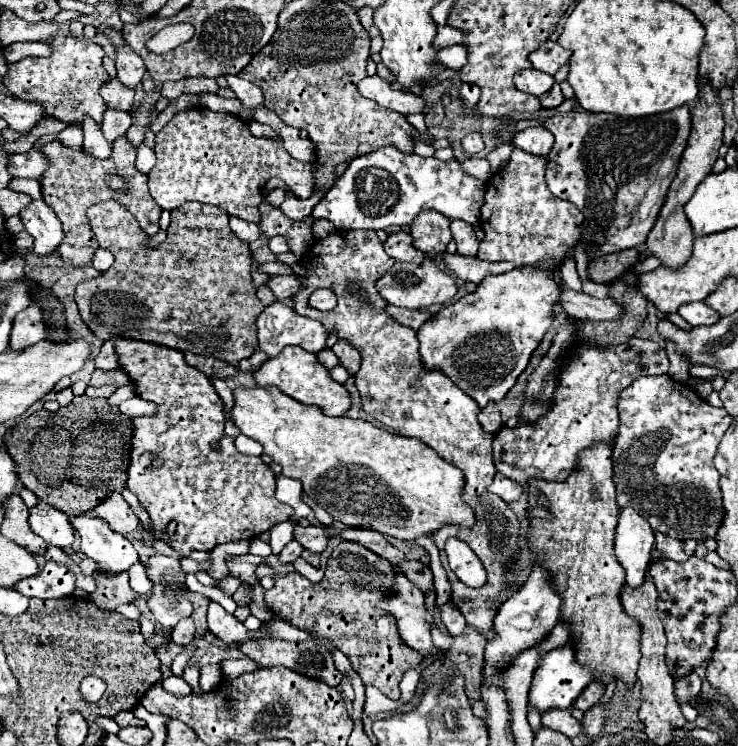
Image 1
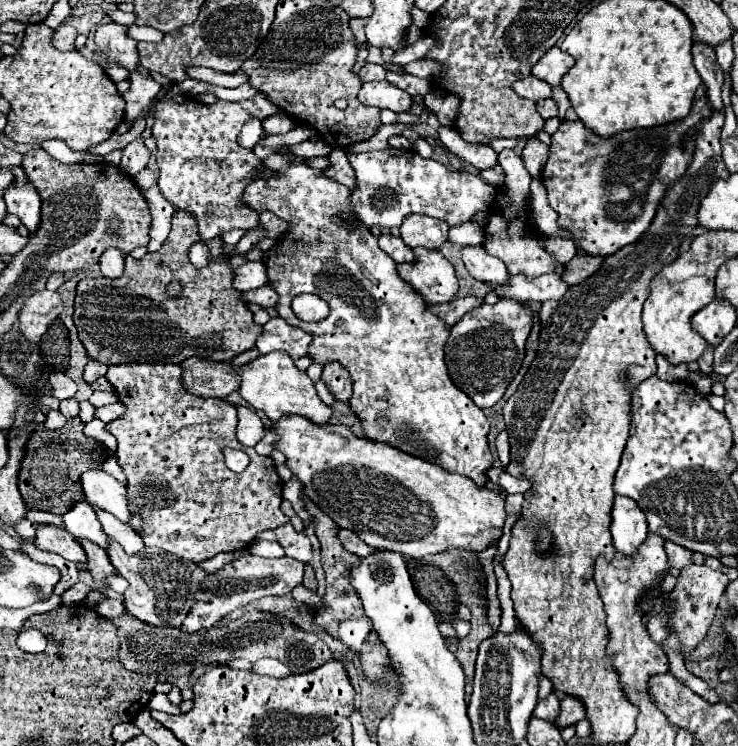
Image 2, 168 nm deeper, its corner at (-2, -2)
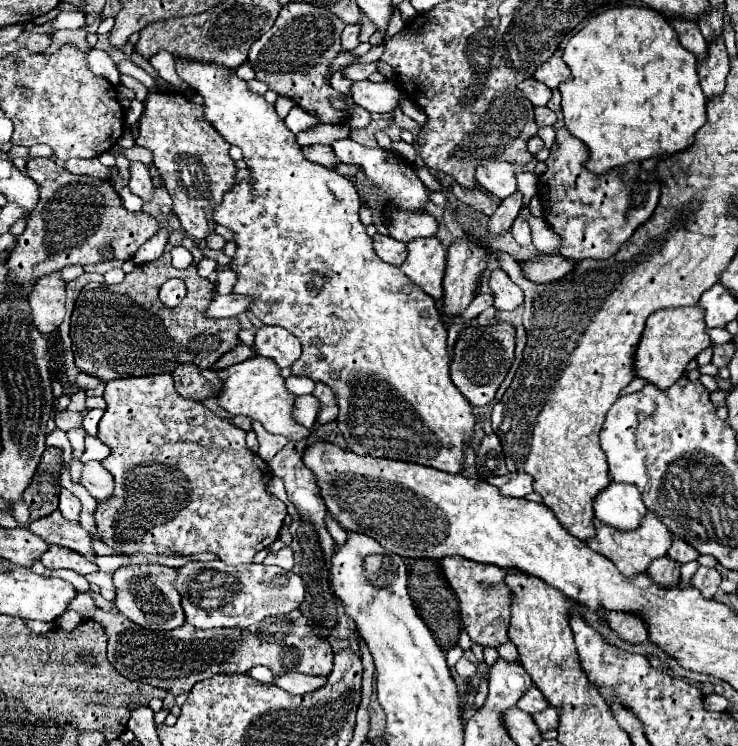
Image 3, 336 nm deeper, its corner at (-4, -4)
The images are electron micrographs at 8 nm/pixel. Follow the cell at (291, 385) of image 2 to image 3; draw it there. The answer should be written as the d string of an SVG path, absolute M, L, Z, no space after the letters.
M254 356L250 360L236 364L236 366L220 370L220 378L224 380L224 386L218 396L218 402L232 416L246 414L252 420L262 422L262 426L270 434L282 434L288 440L306 440L310 436L310 428L298 424L292 416L296 396L292 392L288 392L286 378L280 374L280 366L272 358Z

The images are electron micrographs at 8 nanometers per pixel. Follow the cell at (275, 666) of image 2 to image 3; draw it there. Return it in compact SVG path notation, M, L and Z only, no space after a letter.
M286 672L286 674L276 674L274 676L274 682L282 688L282 690L286 690L286 692L290 692L290 694L306 694L306 692L310 692L310 690L314 690L314 688L318 688L320 684L324 684L324 680L326 678L316 678L316 676L304 676L304 674L298 674L298 672Z

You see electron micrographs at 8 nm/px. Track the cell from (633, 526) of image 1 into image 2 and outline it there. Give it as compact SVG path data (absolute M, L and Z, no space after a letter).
M616 496L612 506L612 522L610 534L616 550L622 554L634 554L638 546L646 540L648 522L640 506L632 498Z

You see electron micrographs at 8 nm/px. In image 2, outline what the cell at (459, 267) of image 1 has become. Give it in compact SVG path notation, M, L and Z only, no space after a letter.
M542 274L538 278L526 278L526 276L510 276L510 286L494 286L496 294L500 298L516 298L516 300L560 300L566 292L566 284L560 280L560 276L554 274Z

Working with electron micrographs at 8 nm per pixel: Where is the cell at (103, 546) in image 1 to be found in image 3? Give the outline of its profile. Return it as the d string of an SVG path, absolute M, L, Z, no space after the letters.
M60 490L60 506L58 510L62 512L62 516L70 522L78 522L80 520L80 512L82 512L82 504L80 500L70 492L70 490Z

